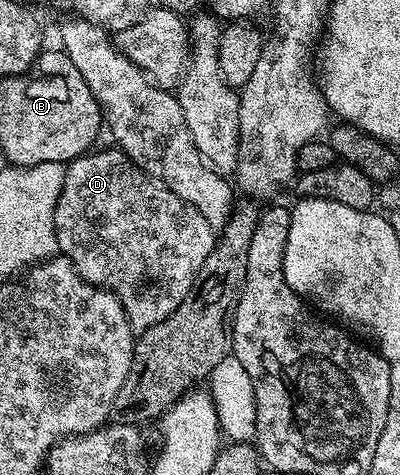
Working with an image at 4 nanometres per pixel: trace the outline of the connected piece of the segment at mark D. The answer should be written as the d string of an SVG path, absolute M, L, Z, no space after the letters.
M121 150L91 151L79 156L66 168L62 193L54 211L54 231L58 233L57 251L67 256L82 277L98 288L107 288L124 306L135 333L141 334L184 302L191 286L216 243L216 232L204 222L204 214L184 198L172 194L168 186L140 171Z

